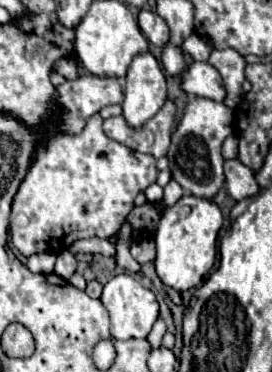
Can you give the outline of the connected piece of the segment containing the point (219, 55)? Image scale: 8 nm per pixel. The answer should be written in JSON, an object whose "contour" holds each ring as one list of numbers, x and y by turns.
{"contour":[[225,48,225,50,211,50,207,64,211,64,213,68,217,68,217,72,221,74,225,88,227,88,227,100,225,104,229,108,235,108,241,98,243,98,243,90,241,84,245,82,245,58,235,50,235,48]]}

